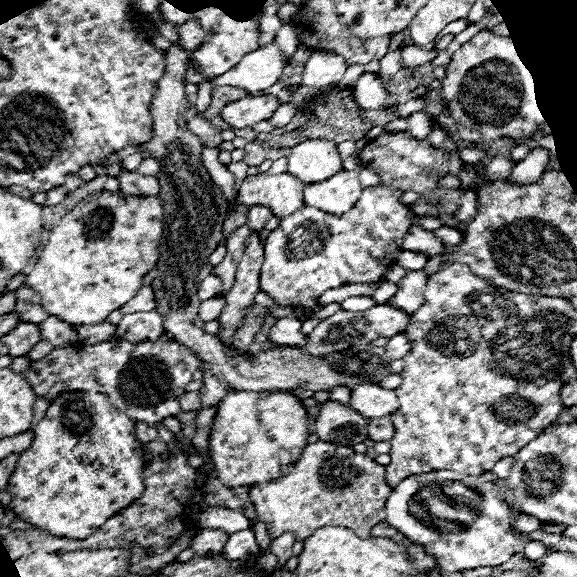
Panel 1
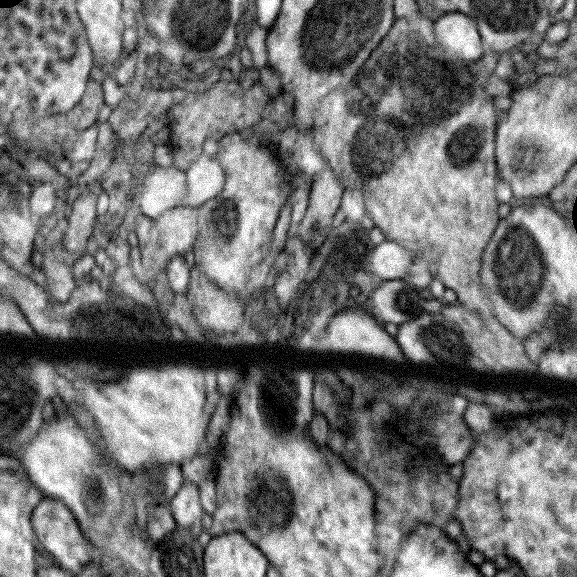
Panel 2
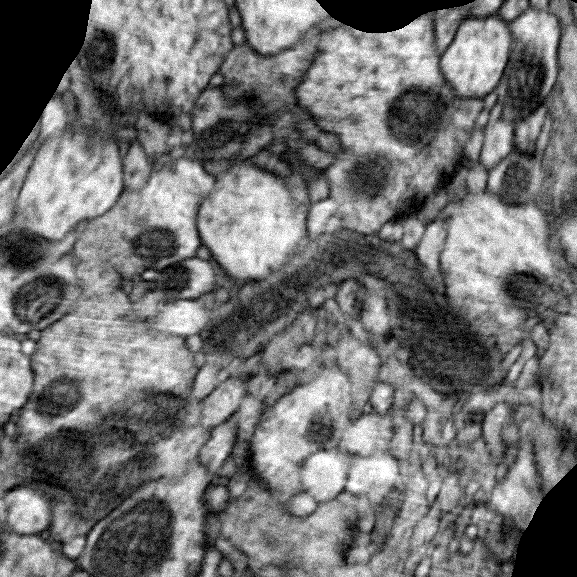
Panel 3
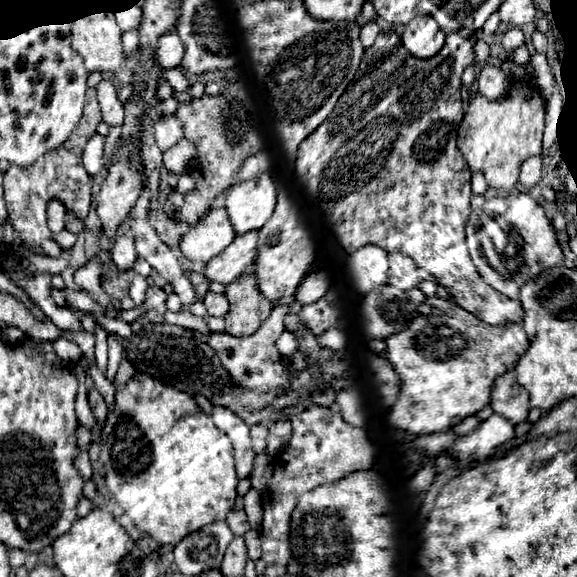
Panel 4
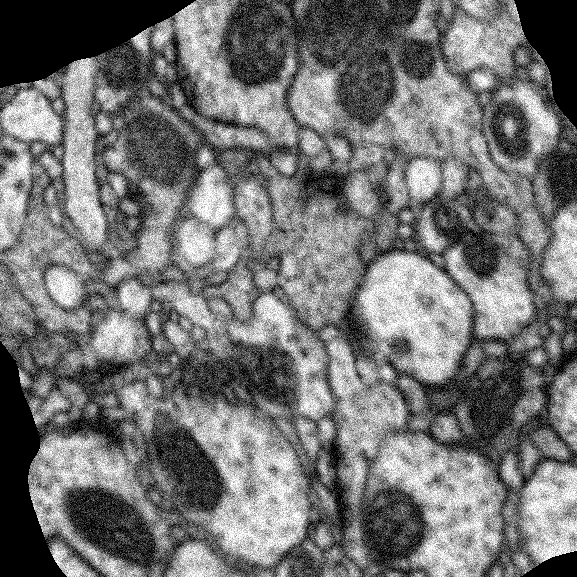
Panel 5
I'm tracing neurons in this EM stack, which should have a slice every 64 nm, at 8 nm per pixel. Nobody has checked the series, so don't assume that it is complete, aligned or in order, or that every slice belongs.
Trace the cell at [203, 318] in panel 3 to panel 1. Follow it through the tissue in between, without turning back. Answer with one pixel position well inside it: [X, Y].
[375, 402]

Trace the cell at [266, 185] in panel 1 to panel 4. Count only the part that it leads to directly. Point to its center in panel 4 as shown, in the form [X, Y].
[225, 267]

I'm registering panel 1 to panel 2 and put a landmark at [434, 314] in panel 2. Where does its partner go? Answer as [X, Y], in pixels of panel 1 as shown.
[355, 456]

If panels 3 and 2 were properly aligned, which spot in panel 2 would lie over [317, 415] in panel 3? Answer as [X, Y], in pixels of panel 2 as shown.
[234, 225]

